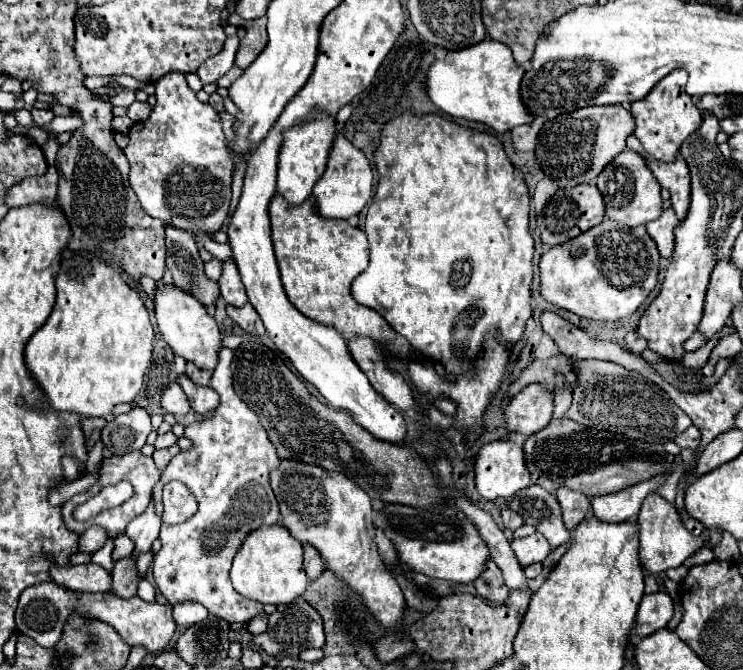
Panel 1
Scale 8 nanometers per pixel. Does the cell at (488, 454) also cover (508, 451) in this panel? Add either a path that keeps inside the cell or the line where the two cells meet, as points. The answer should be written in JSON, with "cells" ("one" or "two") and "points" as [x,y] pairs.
{"cells":"one","points":[[498,452]]}

